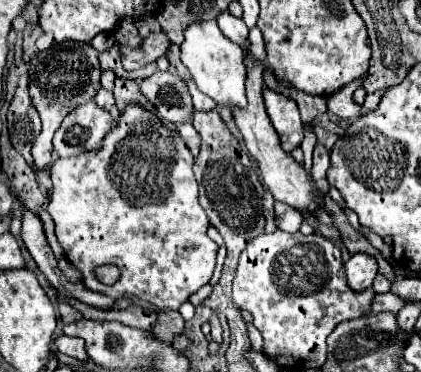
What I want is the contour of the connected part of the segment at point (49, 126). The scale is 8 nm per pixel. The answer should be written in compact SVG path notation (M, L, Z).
M58 43L52 49L32 57L28 75L30 75L30 99L42 119L42 131L34 141L32 155L38 167L46 167L50 165L52 137L60 127L62 119L80 103L92 101L96 91L100 89L98 51L90 43Z

